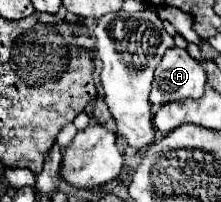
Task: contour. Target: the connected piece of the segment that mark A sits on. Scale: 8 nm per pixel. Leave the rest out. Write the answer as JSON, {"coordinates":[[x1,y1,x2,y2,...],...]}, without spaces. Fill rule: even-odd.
{"coordinates":[[169,48,155,68,149,102,151,106,163,106,167,102,201,98,205,92,205,70,195,62,187,50]]}

